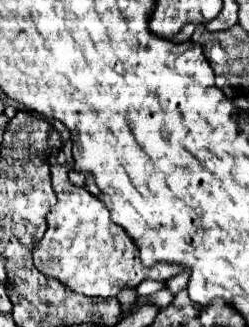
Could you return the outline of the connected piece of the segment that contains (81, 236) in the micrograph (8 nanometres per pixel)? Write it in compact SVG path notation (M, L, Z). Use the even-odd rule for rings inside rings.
M55 165L51 173L53 173L53 189L57 193L57 205L47 215L47 231L43 239L35 243L35 249L33 249L35 267L43 267L45 275L59 279L71 291L91 295L91 297L117 297L123 287L137 287L143 281L145 267L139 261L139 253L135 253L135 245L127 241L127 233L123 233L123 229L119 229L119 225L111 221L109 211L95 195L91 195L83 187L75 187L67 179L65 167Z

